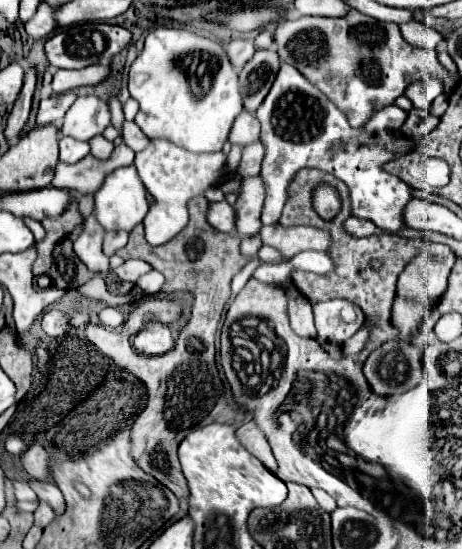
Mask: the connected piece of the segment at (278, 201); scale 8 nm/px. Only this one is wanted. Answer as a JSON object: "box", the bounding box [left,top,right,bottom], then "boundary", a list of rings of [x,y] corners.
{"box":[257,64,413,234],"boundary":[[[281,64],[281,70],[257,110],[261,122],[261,134],[265,144],[263,180],[267,184],[267,196],[263,206],[263,224],[275,224],[281,218],[283,204],[287,200],[287,184],[301,168],[325,170],[349,186],[353,214],[373,220],[373,224],[389,234],[397,234],[407,228],[403,210],[413,200],[413,188],[401,178],[383,172],[381,164],[373,156],[375,134],[363,128],[351,128],[347,116],[317,90],[297,68]]]}

